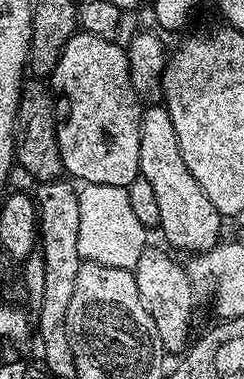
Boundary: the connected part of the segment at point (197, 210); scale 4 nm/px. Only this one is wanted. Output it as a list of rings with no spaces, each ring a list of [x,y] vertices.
[[[153,103],[141,114],[141,130],[139,131],[139,167],[140,176],[151,183],[155,190],[155,200],[159,202],[159,233],[162,233],[177,249],[186,249],[186,254],[196,255],[208,253],[222,240],[221,224],[223,218],[219,211],[215,211],[211,199],[203,195],[203,187],[195,183],[195,175],[187,171],[187,163],[183,163],[183,154],[179,152],[179,139],[175,139],[175,123],[171,123],[171,115],[164,104]]]

